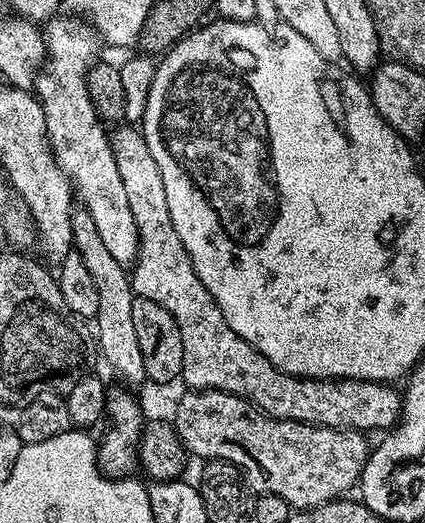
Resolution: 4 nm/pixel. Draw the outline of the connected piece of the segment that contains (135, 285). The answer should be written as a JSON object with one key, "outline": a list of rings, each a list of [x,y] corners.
{"outline":[[[123,123],[116,129],[119,130],[116,133],[112,132],[109,137],[111,150],[113,159],[117,163],[117,173],[121,175],[121,183],[125,187],[126,212],[131,212],[131,221],[135,224],[132,225],[134,232],[139,234],[139,256],[135,258],[133,268],[129,273],[131,289],[135,292],[136,297],[153,299],[153,303],[161,303],[161,307],[165,307],[165,311],[169,311],[169,315],[173,315],[173,319],[177,319],[177,331],[181,331],[181,347],[183,348],[182,384],[187,384],[186,388],[191,391],[216,389],[244,397],[256,409],[267,414],[268,417],[276,417],[279,421],[296,421],[306,425],[320,425],[322,429],[342,429],[344,431],[368,431],[367,429],[390,431],[394,429],[399,424],[399,417],[403,413],[403,395],[398,388],[395,390],[394,384],[377,381],[312,381],[310,377],[291,377],[288,373],[282,373],[277,367],[273,367],[273,363],[269,363],[269,359],[265,359],[265,355],[261,355],[261,351],[257,351],[249,342],[241,339],[241,335],[237,335],[237,331],[233,331],[233,327],[229,327],[229,323],[225,323],[225,315],[221,315],[221,307],[217,307],[217,303],[213,299],[213,295],[209,295],[205,283],[201,283],[201,279],[197,279],[197,271],[193,271],[189,251],[185,251],[185,243],[181,243],[181,235],[177,235],[177,227],[173,227],[173,219],[169,219],[169,202],[165,200],[165,182],[161,180],[161,171],[157,171],[157,163],[154,161],[152,153],[149,152],[149,143],[145,143],[142,132],[134,124]]]}

